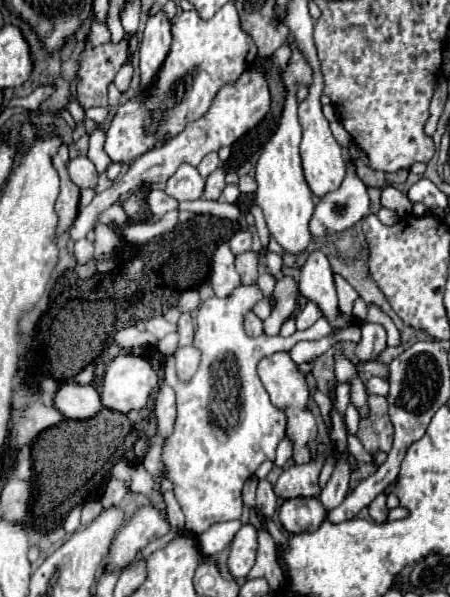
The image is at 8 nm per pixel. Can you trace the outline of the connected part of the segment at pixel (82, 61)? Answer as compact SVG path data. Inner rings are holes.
M97 18L91 20L91 30L85 40L85 48L79 54L79 68L77 68L77 102L83 110L91 106L107 106L107 90L113 82L119 68L127 62L127 40L111 42L111 32L105 22L99 22Z

